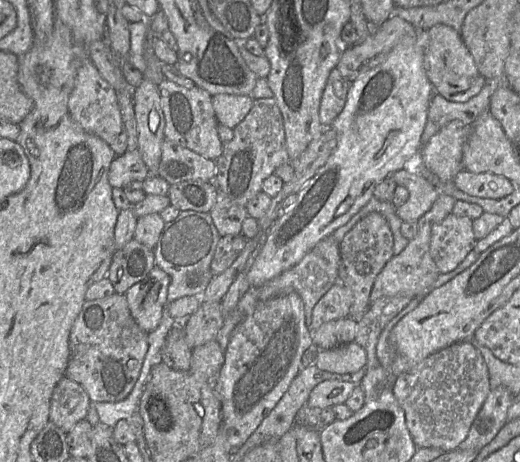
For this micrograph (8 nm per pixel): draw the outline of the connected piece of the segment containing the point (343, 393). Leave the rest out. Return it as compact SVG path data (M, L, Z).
M325 380L312 389L306 406L322 410L345 403L356 386L356 383L348 381Z

